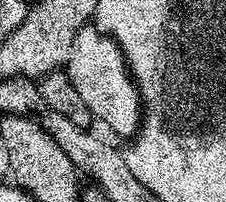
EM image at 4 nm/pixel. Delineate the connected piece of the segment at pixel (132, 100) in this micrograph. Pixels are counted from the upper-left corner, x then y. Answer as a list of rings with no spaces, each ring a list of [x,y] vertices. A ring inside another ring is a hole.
[[[97,26],[81,28],[63,70],[71,78],[71,84],[78,91],[79,98],[83,98],[87,110],[91,110],[94,121],[102,120],[117,136],[136,137],[143,111],[141,95],[137,92],[137,83],[129,74],[125,55],[111,37]]]

